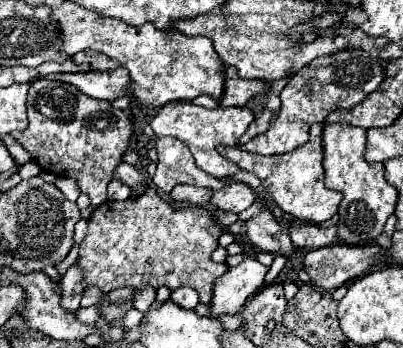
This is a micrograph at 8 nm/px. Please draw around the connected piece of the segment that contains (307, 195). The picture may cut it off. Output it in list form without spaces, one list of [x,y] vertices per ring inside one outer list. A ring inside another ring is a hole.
[[[315,123],[309,129],[309,141],[297,149],[293,149],[291,153],[283,153],[283,155],[259,155],[259,153],[249,153],[243,151],[239,147],[217,147],[217,151],[233,161],[237,167],[253,173],[255,177],[259,177],[261,185],[265,187],[265,191],[271,195],[271,199],[275,201],[275,205],[301,221],[313,221],[313,223],[323,223],[327,219],[331,219],[337,213],[337,207],[343,199],[341,193],[331,191],[323,185],[323,143],[321,143],[321,129],[323,123]]]

